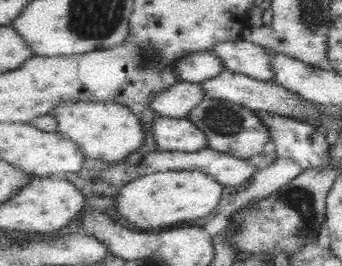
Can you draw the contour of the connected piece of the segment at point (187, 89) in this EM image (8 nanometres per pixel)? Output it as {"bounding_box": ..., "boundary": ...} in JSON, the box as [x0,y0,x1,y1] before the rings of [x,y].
{"bounding_box":[148,81,207,118],"boundary":[[[180,81],[158,93],[148,107],[159,116],[186,118],[207,98],[202,84]]]}

